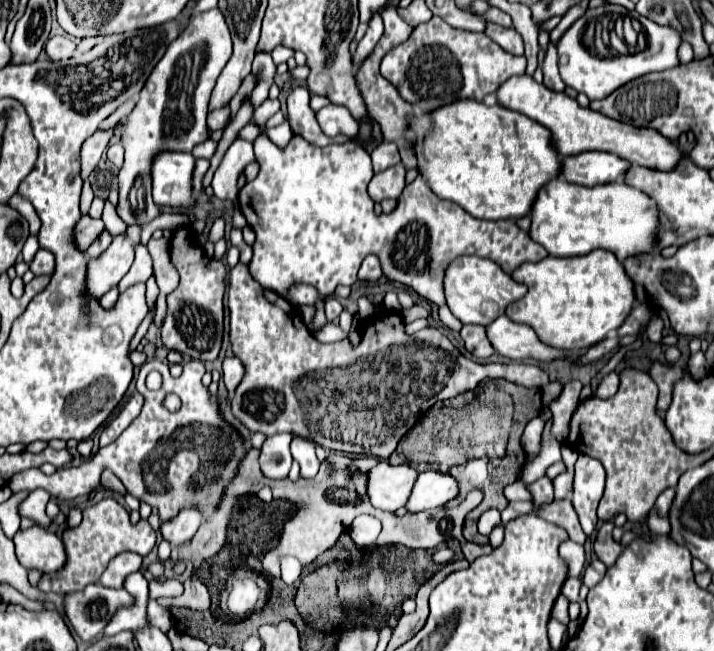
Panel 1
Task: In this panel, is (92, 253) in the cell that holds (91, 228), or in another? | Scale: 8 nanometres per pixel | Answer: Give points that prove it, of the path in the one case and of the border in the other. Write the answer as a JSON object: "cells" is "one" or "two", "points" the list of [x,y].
{"cells":"two","points":[[86,252],[86,250],[98,238],[101,238],[101,235],[104,234],[106,230]]}

